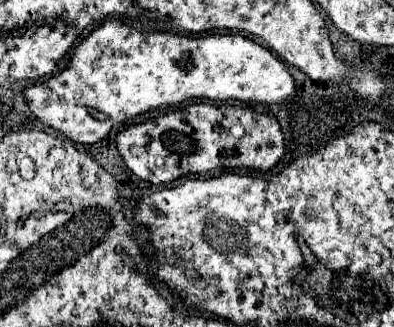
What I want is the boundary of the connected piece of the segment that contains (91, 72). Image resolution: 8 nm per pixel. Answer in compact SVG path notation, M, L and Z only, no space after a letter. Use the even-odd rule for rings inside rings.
M106 20L102 26L92 30L74 50L68 66L58 74L34 82L24 88L24 100L30 112L48 128L60 132L72 142L94 144L108 136L114 124L148 112L150 108L162 108L180 104L188 98L210 98L210 100L232 100L278 104L294 96L294 80L286 66L264 46L232 34L210 34L200 38L178 36L174 32L148 32L136 30L120 20Z

